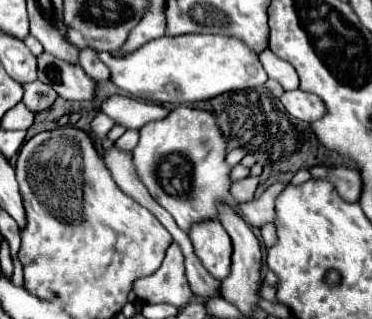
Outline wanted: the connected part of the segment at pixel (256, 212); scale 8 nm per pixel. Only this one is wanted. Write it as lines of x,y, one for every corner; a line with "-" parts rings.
274,184
270,186
262,196
258,196
252,202
244,202
244,204
236,204
236,210
240,210
240,216
252,226
252,228
260,228
264,224
268,224
274,218
274,196
278,196
278,192
284,188
284,184

